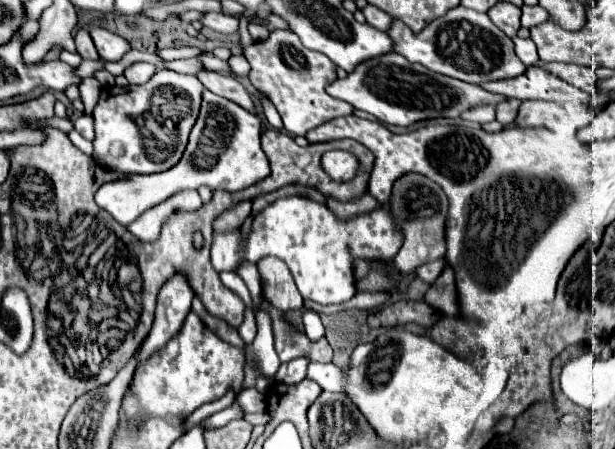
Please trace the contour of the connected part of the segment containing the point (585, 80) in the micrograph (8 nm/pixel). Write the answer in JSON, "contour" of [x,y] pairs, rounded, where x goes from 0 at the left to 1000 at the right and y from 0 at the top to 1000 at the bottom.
{"contour":[[[875,136],[878,149],[888,149],[894,163],[907,167],[911,176],[920,176],[927,189],[943,194],[956,207],[972,207],[972,171],[966,167],[963,149],[950,149],[950,145],[933,145],[933,140],[881,140]]]}

